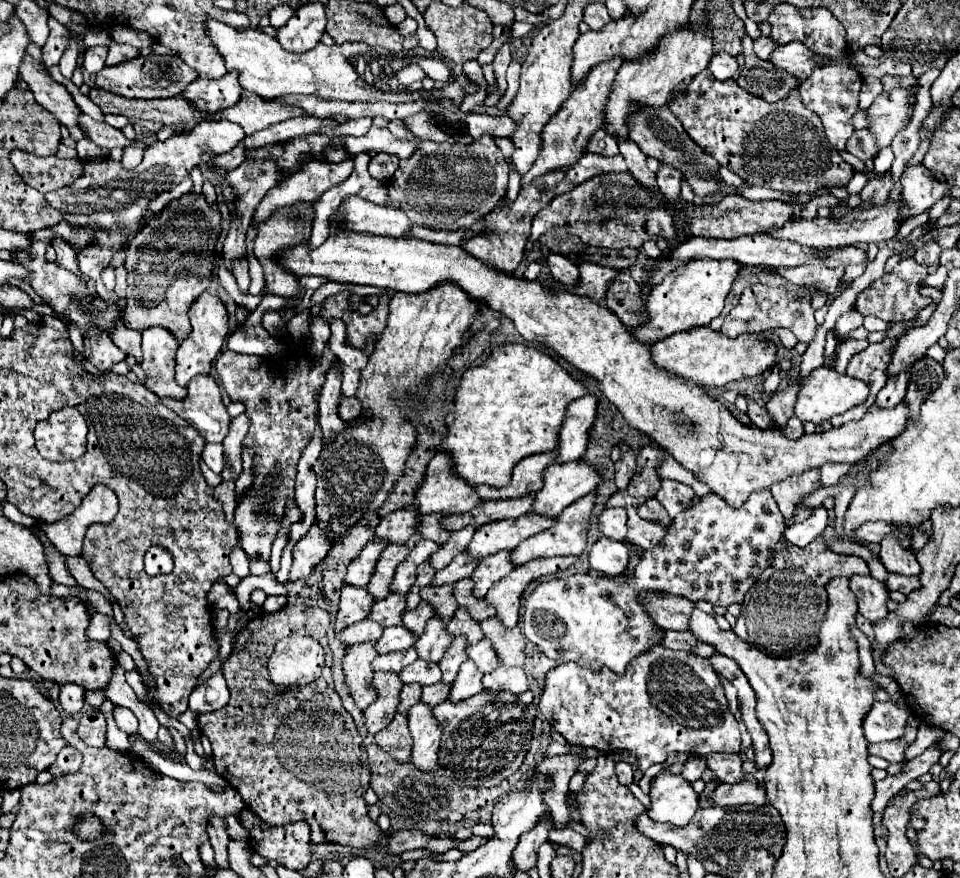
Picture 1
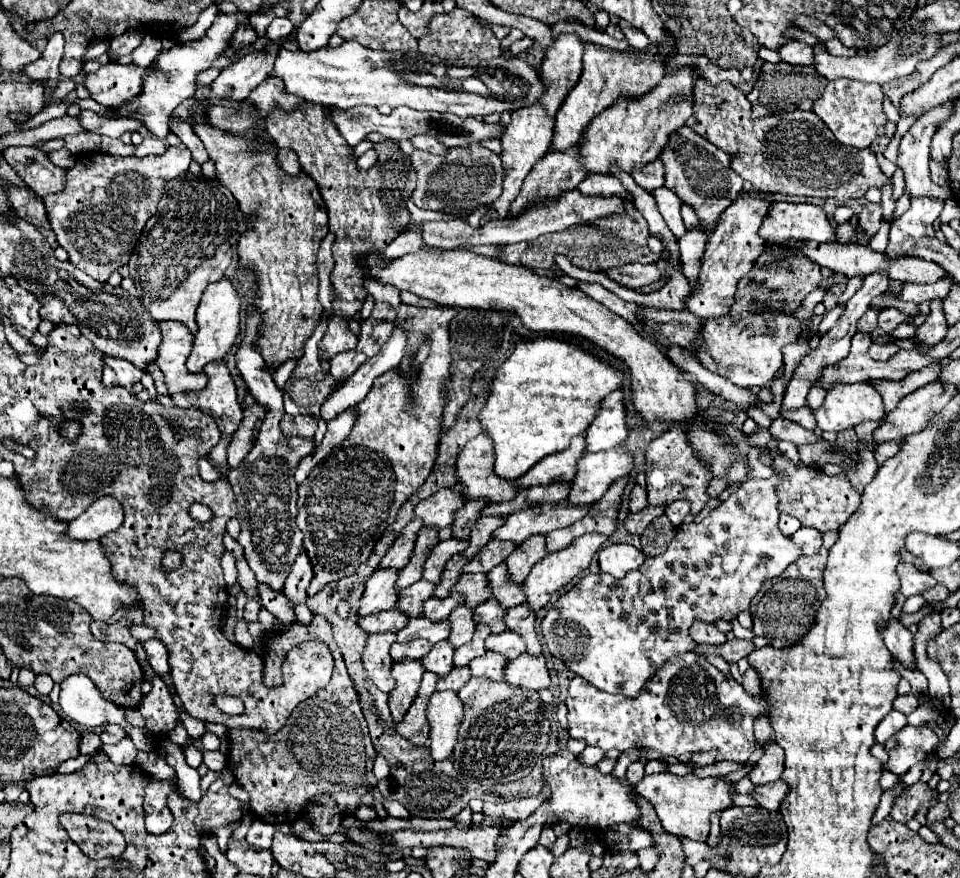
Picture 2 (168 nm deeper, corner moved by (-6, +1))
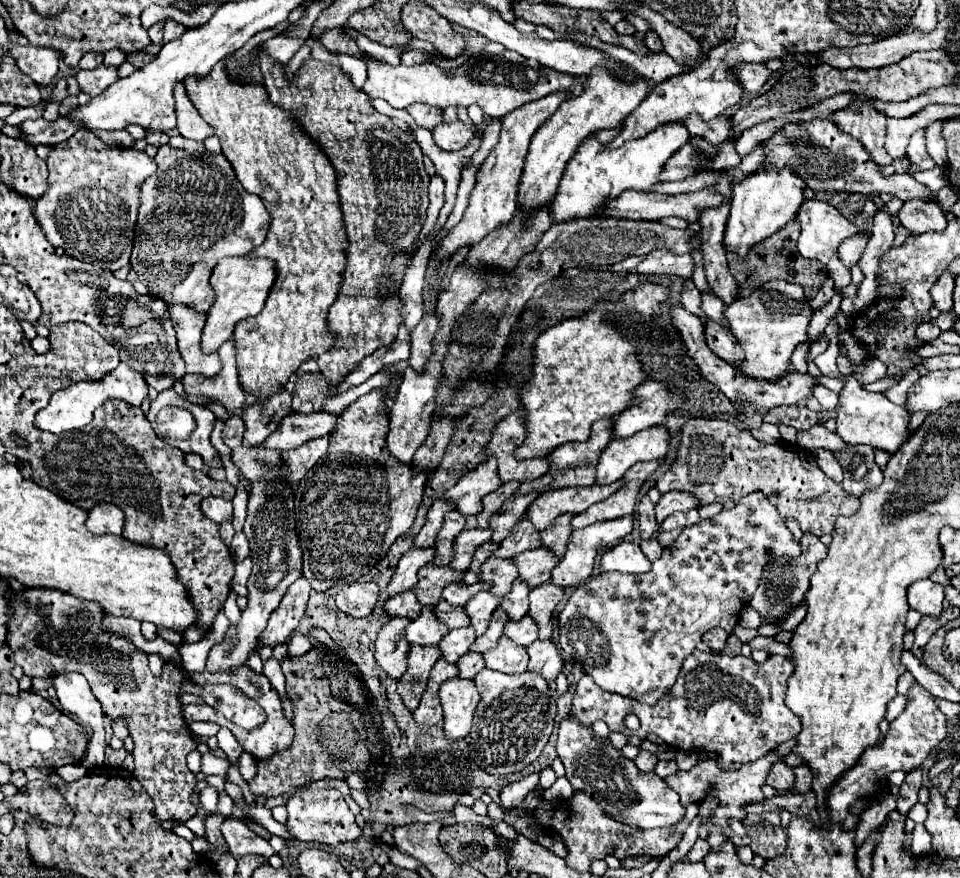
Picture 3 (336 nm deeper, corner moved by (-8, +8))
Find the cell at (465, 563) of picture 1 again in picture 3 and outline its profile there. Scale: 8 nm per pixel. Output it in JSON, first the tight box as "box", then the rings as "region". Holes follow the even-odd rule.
{"box":[498,518,542,558],"region":[[[522,518],[518,522],[518,528],[514,528],[514,534],[510,534],[504,542],[502,548],[498,548],[498,556],[500,558],[514,558],[520,552],[526,550],[536,550],[542,546],[542,538],[540,532],[532,526],[532,522],[528,518]]]}

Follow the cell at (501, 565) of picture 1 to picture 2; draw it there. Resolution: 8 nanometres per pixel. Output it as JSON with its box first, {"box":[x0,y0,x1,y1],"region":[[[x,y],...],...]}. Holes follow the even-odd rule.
{"box":[504,535,546,583],"region":[[[534,535],[530,539],[526,539],[524,543],[520,543],[504,561],[504,565],[508,567],[510,579],[514,583],[522,583],[522,579],[528,575],[532,565],[536,561],[540,561],[540,557],[544,557],[544,555],[546,555],[546,547],[544,547],[542,535]]]}

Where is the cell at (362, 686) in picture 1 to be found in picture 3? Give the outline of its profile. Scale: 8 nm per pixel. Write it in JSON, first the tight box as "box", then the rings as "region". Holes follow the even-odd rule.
{"box":[376,618,410,680],"region":[[[390,618],[376,638],[376,660],[386,670],[386,674],[394,676],[396,680],[408,668],[408,652],[410,644],[404,636],[406,626],[410,624],[408,618]]]}

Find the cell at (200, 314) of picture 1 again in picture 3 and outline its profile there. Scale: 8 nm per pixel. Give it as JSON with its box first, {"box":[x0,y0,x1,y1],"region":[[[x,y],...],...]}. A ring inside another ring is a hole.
{"box":[202,256,276,354],"region":[[[234,256],[234,258],[222,258],[218,262],[210,278],[210,286],[216,292],[216,300],[208,312],[208,320],[202,334],[202,350],[206,354],[216,352],[226,340],[230,340],[234,326],[238,322],[256,316],[264,308],[264,300],[268,298],[274,280],[276,280],[276,264],[270,262],[268,258]]]}

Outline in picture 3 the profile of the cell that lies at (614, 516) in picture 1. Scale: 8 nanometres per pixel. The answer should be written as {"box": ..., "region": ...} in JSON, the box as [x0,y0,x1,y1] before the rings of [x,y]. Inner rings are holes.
{"box":[656,492,700,522],"region":[[[666,492],[662,500],[656,504],[656,516],[658,522],[662,522],[666,516],[674,512],[688,512],[692,508],[698,508],[700,502],[690,492]]]}

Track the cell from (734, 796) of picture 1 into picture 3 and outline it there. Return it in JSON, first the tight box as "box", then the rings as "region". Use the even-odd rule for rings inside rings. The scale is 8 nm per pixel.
{"box":[788,766,814,794],"region":[[[798,766],[798,768],[794,768],[794,774],[796,774],[796,782],[794,782],[794,788],[792,788],[788,794],[810,792],[810,790],[812,790],[814,772],[812,772],[808,766]]]}

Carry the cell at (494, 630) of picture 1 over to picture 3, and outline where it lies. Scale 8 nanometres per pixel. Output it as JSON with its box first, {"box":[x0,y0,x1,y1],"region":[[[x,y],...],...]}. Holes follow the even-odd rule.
{"box":[530,582,564,638],"region":[[[554,582],[540,584],[530,592],[530,614],[538,624],[540,638],[552,636],[552,614],[556,604],[562,600],[562,596],[564,596],[564,588]]]}

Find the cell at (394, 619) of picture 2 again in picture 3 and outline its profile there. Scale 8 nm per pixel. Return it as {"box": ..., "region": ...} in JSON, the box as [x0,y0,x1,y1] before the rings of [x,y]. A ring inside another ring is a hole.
{"box":[384,590,422,620],"region":[[[406,590],[406,592],[400,592],[400,594],[392,596],[384,604],[384,608],[386,608],[386,612],[390,616],[404,616],[404,618],[416,620],[418,618],[418,612],[422,610],[422,604],[418,602],[414,590]]]}

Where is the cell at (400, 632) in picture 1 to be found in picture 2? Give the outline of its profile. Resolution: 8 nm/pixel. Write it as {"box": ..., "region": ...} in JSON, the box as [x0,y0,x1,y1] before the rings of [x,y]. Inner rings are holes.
{"box":[396,619,448,643],"region":[[[408,619],[406,627],[400,629],[396,633],[396,641],[398,643],[406,643],[412,639],[426,639],[430,643],[438,643],[444,641],[448,637],[448,621],[440,621],[440,623],[432,623],[428,619]]]}

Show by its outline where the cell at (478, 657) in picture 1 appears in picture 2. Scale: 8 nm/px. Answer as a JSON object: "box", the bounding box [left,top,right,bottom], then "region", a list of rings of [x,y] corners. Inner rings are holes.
{"box":[486,631,526,659],"region":[[[504,631],[500,635],[490,635],[486,639],[486,649],[496,651],[496,653],[504,655],[506,659],[516,659],[518,655],[522,655],[526,651],[520,635],[512,633],[512,631]]]}

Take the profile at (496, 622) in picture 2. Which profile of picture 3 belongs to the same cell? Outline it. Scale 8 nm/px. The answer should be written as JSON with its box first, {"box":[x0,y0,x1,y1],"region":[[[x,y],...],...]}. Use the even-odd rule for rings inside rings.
{"box":[502,578,532,620],"region":[[[520,578],[514,580],[512,592],[508,596],[504,596],[504,602],[502,602],[502,608],[506,608],[510,620],[520,620],[522,616],[528,614],[528,606],[530,606],[528,594],[530,594],[530,590],[532,588],[524,580],[520,580]]]}

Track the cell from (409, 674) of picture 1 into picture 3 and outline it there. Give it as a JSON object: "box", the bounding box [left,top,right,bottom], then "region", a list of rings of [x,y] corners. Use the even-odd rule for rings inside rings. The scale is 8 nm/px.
{"box":[438,626,476,664],"region":[[[466,626],[466,628],[458,628],[458,630],[450,630],[442,642],[438,644],[440,650],[442,650],[442,656],[450,662],[450,664],[456,664],[468,650],[470,646],[474,644],[476,640],[476,632],[472,626]]]}

